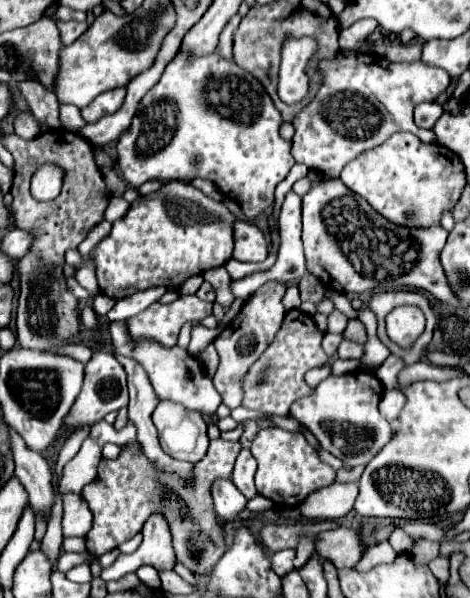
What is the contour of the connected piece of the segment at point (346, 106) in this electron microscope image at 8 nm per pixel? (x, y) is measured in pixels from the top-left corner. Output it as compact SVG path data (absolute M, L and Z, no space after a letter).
M341 50L333 60L323 60L319 70L325 74L323 86L311 104L307 104L301 114L295 118L295 136L293 136L293 156L297 162L307 164L311 170L317 170L325 176L337 178L347 162L357 158L359 154L383 144L395 132L411 132L417 134L427 144L437 142L431 130L421 130L413 122L413 108L421 102L433 102L441 92L449 86L449 74L443 68L429 66L421 60L417 62L389 63L385 58L375 54L363 54L355 50Z

